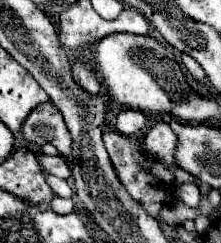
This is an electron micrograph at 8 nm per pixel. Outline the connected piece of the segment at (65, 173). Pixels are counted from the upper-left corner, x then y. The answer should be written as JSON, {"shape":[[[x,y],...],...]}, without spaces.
{"shape":[[[41,154],[39,156],[39,164],[47,170],[47,172],[51,172],[51,174],[55,174],[55,176],[59,176],[59,178],[71,178],[71,168],[69,168],[69,164],[65,162],[65,158],[61,158],[61,156],[45,156],[45,154]]]}

